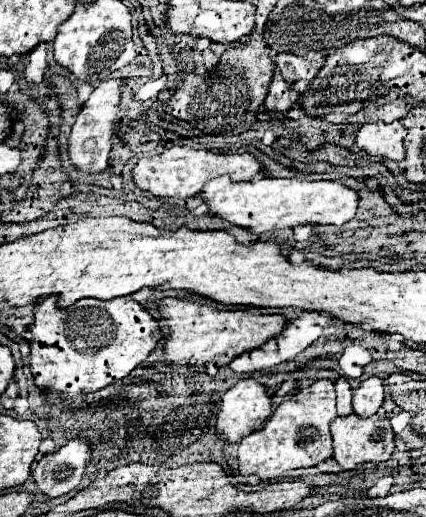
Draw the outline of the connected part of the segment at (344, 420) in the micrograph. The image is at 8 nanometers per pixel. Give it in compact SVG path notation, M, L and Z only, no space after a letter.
M372 415L372 417L338 417L332 423L332 437L334 437L334 459L340 465L342 471L356 469L362 463L384 463L392 457L394 451L394 433L390 427L390 419L384 415Z

